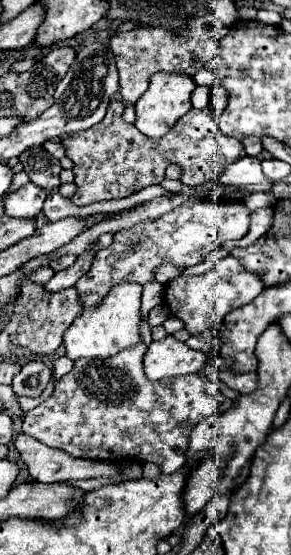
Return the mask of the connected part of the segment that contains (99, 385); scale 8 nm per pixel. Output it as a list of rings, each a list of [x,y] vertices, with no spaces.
[[[132,345],[122,353],[106,359],[78,359],[74,369],[54,385],[54,393],[38,407],[26,411],[22,431],[48,447],[62,449],[72,457],[98,461],[136,461],[154,463],[162,473],[174,473],[186,465],[188,435],[194,425],[214,411],[224,411],[230,399],[204,373],[172,377],[164,381],[150,381],[142,367],[146,345]]]

